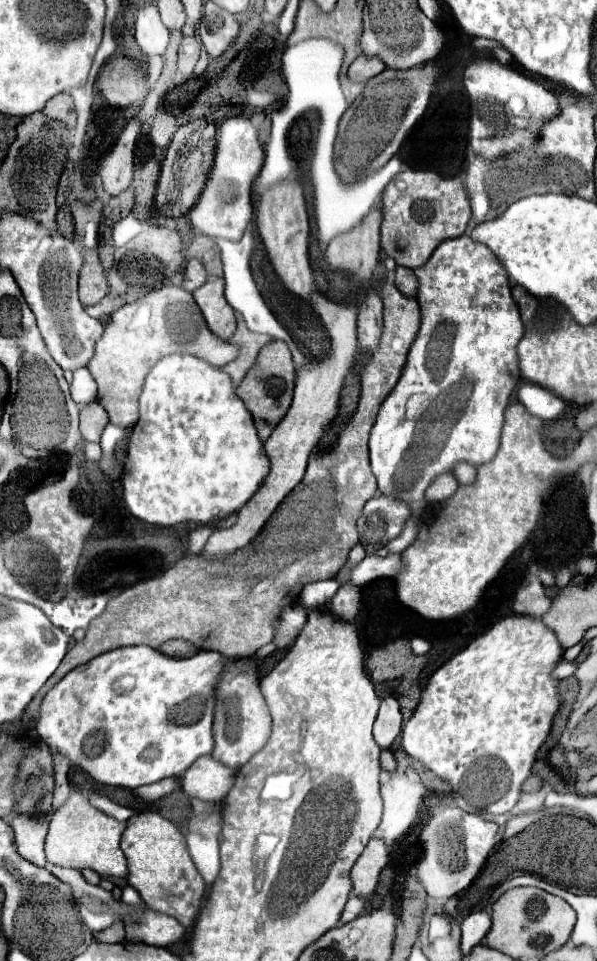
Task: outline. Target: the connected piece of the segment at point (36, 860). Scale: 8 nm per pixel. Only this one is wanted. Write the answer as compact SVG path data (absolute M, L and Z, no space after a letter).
M16 814L10 824L14 826L16 832L16 848L18 852L30 860L36 866L46 866L46 856L44 856L44 838L48 832L48 822L50 816L46 818L26 818L22 814Z

